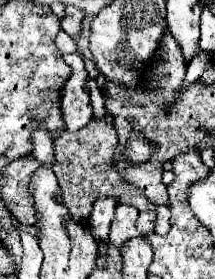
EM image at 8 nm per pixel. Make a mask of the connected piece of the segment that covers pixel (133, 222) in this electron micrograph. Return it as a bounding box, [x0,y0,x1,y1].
[98,205,154,255]

